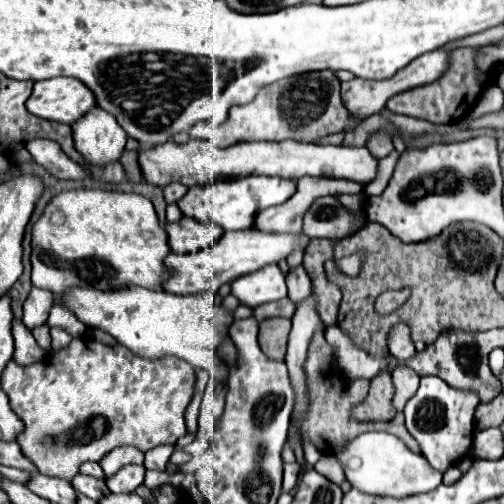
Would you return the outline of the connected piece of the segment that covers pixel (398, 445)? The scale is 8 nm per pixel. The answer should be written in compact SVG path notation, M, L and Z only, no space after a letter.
M388 432L360 434L352 442L346 442L346 446L342 446L342 450L334 454L344 466L344 474L350 486L364 494L400 498L430 492L442 484L442 474L438 470L432 470L432 466L428 466L428 460L422 454L414 454L404 446L400 438Z

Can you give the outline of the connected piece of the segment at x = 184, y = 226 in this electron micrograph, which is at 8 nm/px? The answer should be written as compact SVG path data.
M180 218L178 222L172 222L172 224L168 222L164 230L168 236L170 252L176 252L176 254L198 252L204 246L214 244L222 236L222 230L218 226L200 224L200 222L194 222L192 218Z

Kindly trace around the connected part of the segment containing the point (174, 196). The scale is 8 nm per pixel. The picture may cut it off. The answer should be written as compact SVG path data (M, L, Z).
M168 184L166 188L164 188L164 198L166 198L166 202L168 204L172 204L172 202L178 202L184 194L186 194L186 186L182 186L182 184Z

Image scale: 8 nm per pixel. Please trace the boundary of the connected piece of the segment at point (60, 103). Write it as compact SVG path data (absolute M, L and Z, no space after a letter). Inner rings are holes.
M48 78L34 82L26 110L44 120L72 124L94 106L94 94L76 78Z

